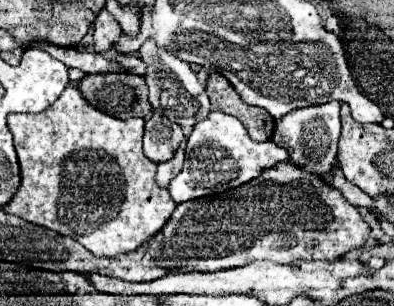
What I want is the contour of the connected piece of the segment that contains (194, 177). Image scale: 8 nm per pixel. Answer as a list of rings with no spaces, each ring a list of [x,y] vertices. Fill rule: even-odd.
[[[212,112],[206,120],[198,122],[188,138],[188,146],[190,152],[186,154],[182,172],[178,172],[176,178],[170,180],[168,184],[170,196],[176,204],[236,188],[238,184],[244,184],[246,180],[258,176],[262,168],[274,166],[276,162],[288,160],[290,156],[288,150],[274,150],[274,142],[258,144],[250,140],[240,120],[234,116],[226,116],[222,112]]]

